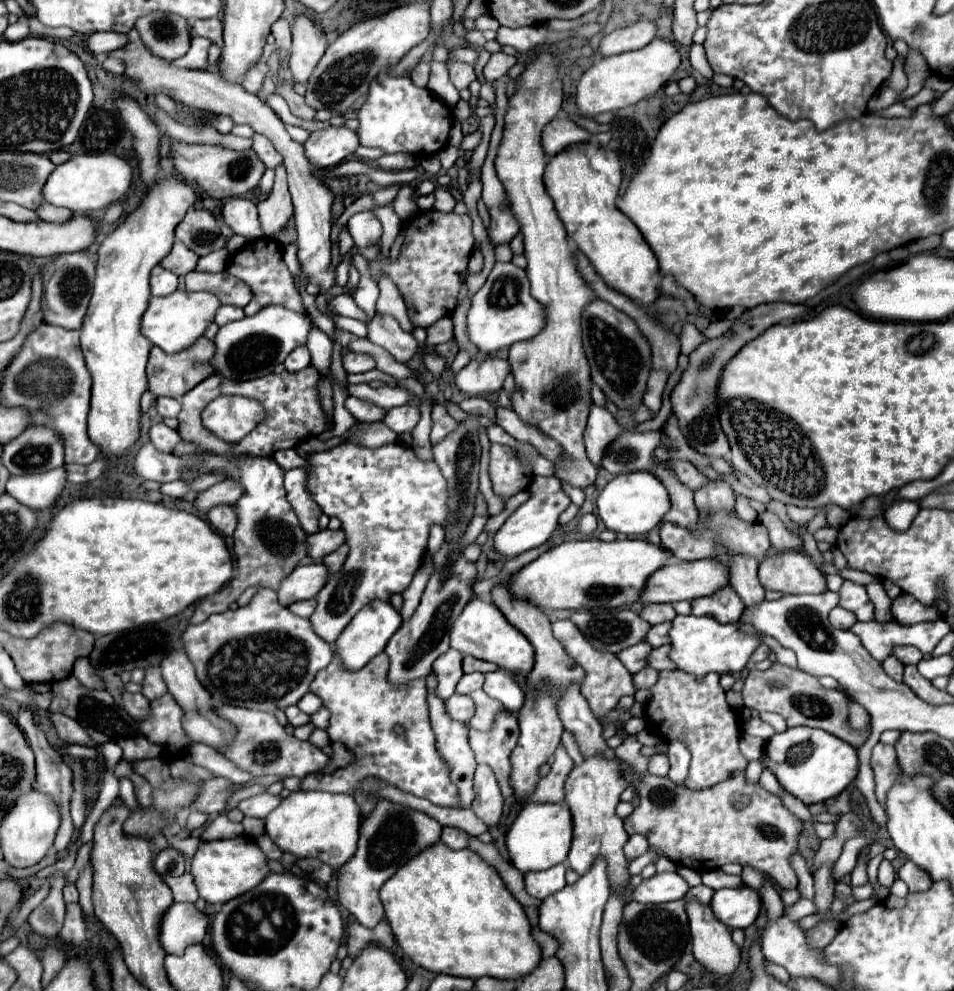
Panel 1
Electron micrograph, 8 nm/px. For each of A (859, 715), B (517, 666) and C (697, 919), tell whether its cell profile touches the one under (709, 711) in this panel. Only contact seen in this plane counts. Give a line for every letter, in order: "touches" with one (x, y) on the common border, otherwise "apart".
A: apart
B: apart
C: apart

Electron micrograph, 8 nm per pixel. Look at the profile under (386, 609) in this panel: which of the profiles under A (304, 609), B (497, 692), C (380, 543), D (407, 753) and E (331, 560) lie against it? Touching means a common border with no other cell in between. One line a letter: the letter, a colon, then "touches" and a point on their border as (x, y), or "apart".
A: apart
B: apart
C: touches (355, 614)
D: touches (358, 668)
E: apart

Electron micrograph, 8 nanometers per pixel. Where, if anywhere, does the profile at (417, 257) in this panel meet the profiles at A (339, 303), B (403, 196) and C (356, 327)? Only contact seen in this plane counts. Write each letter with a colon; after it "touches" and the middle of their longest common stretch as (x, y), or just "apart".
A: apart
B: touches (411, 216)
C: apart

